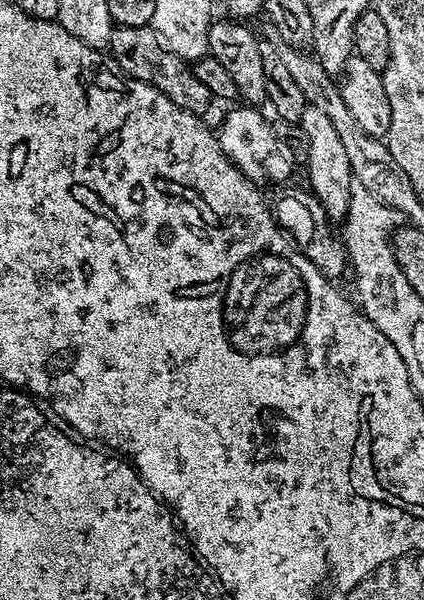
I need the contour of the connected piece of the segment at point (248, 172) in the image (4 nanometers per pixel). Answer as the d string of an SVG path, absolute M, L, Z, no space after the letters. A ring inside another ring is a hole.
M239 104L236 110L231 110L223 118L223 123L217 126L217 137L221 152L245 175L250 182L260 188L267 186L282 187L291 174L293 159L283 145L277 140L269 118L263 115L262 109L250 104Z

